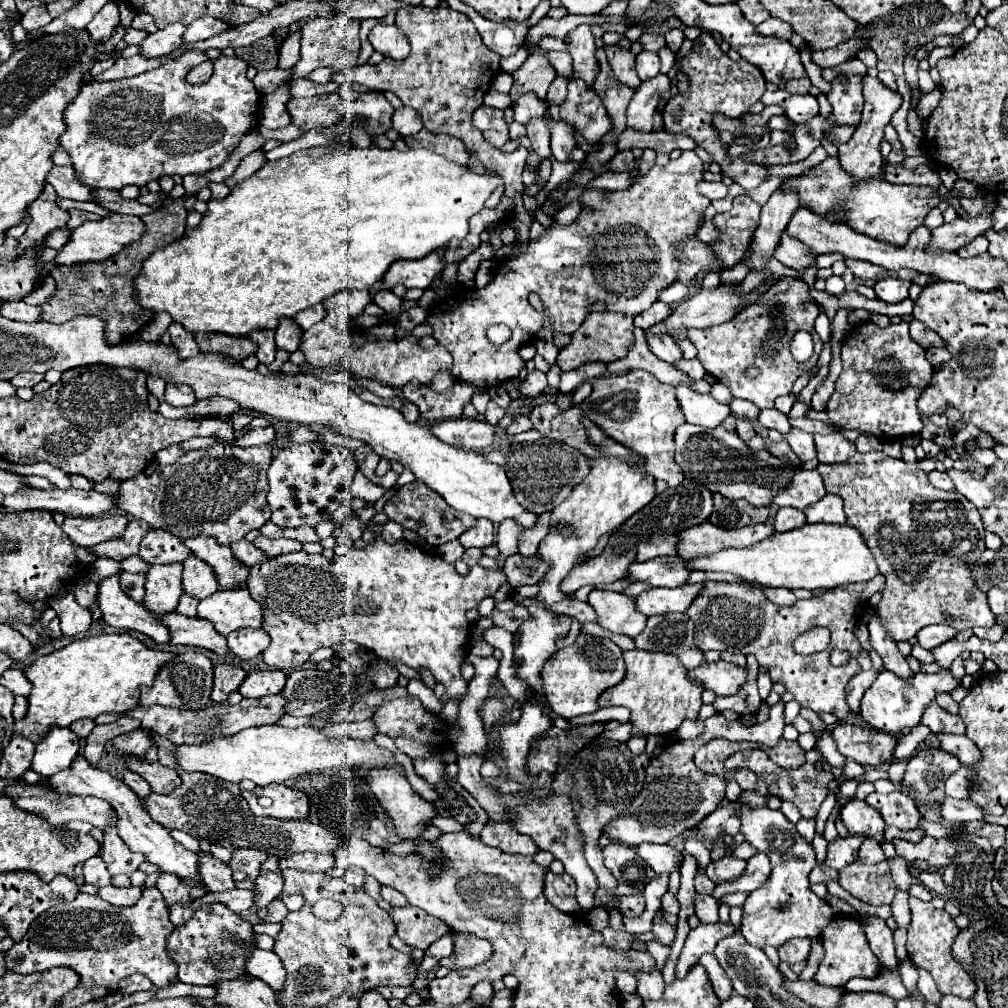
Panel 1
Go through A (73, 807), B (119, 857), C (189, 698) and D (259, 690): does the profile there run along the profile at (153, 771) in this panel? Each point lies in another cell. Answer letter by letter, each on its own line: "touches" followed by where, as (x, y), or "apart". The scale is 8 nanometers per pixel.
A: apart
B: apart
C: apart
D: apart

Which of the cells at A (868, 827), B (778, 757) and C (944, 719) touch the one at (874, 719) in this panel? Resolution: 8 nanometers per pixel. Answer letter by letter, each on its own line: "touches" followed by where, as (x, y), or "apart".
A: apart
B: apart
C: touches (924, 709)

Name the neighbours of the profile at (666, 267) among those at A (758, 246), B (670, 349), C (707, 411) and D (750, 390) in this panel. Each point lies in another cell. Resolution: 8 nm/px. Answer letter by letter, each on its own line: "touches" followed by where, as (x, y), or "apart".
A: apart
B: apart
C: apart
D: apart

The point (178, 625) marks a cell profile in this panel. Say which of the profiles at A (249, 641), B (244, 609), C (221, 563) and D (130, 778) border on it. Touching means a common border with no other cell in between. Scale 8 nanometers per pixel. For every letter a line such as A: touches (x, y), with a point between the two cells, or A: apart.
A: touches (227, 644)
B: touches (211, 625)
C: apart
D: apart

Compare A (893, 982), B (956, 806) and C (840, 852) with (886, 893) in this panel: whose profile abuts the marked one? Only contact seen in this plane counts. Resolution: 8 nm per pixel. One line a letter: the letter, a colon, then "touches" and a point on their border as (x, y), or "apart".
A: apart
B: apart
C: touches (848, 864)

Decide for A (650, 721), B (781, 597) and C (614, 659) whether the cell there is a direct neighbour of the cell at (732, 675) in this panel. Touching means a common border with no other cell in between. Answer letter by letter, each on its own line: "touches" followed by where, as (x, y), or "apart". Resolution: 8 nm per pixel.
A: touches (695, 679)
B: apart
C: apart

